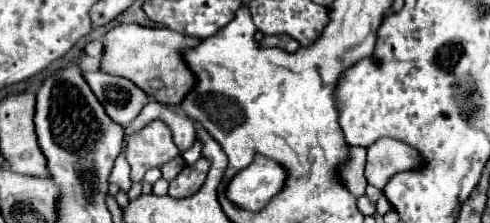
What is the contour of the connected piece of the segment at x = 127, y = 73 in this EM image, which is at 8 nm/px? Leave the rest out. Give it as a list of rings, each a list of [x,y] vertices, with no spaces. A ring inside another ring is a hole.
[[[118,23],[104,35],[104,53],[100,69],[138,85],[146,95],[164,105],[178,105],[194,85],[194,75],[182,59],[182,51],[198,45],[194,37],[182,37],[166,27],[142,27],[136,23]]]

